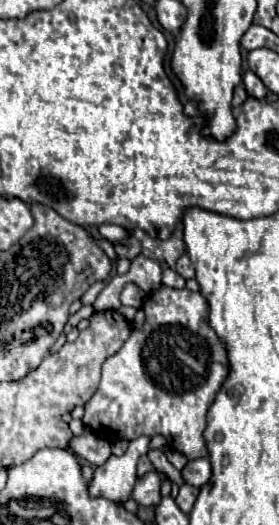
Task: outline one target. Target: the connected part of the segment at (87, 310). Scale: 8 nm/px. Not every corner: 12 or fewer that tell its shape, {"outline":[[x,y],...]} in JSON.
{"outline":[[84,305],[68,320],[64,332],[94,313],[91,305]]}

